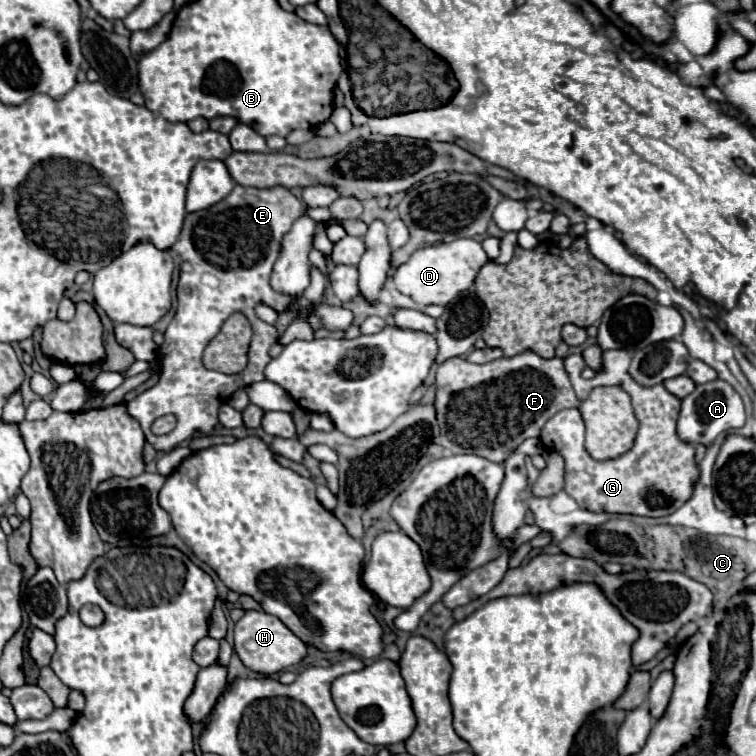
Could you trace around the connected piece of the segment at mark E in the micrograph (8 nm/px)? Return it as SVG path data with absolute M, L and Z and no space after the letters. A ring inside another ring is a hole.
M235 186L233 192L211 208L191 212L185 216L181 234L173 244L173 250L181 254L181 276L177 286L177 312L165 332L165 342L159 348L161 374L159 382L135 396L125 404L127 414L141 424L145 440L159 452L169 452L195 432L211 434L217 424L219 406L225 404L235 390L247 388L263 380L265 364L269 358L271 344L277 342L279 334L275 326L265 324L257 318L255 308L267 304L277 312L291 306L289 296L273 292L269 276L273 264L281 252L283 236L291 224L305 214L305 206L287 188L245 188ZM233 312L245 312L253 324L253 340L249 346L249 362L241 374L221 374L207 370L201 362L205 344L221 330L223 322ZM175 414L177 426L165 436L155 436L151 424L155 418Z

